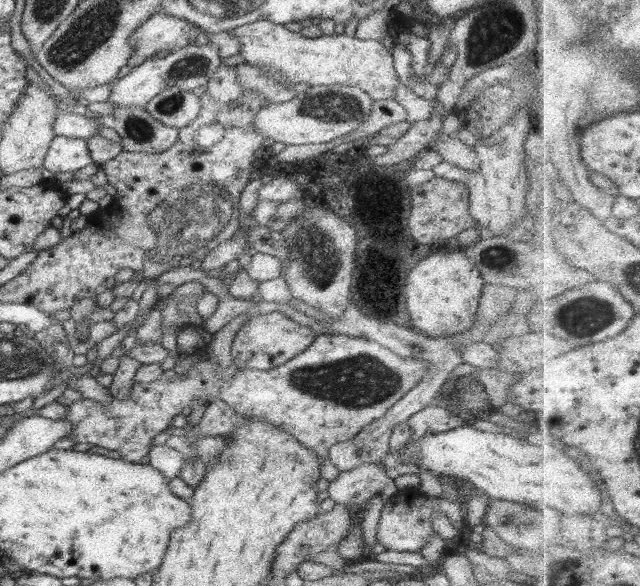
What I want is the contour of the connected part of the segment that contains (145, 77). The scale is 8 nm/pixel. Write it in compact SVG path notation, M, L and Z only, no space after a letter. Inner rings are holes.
M188 44L186 47L178 49L170 53L164 59L151 59L148 58L144 63L134 66L132 71L125 76L122 76L119 80L115 81L107 101L113 105L113 109L120 109L121 107L145 107L145 105L153 98L156 94L162 93L169 87L178 86L180 89L196 89L204 85L213 73L218 69L218 66L222 65L222 58L220 58L219 48L212 44Z

